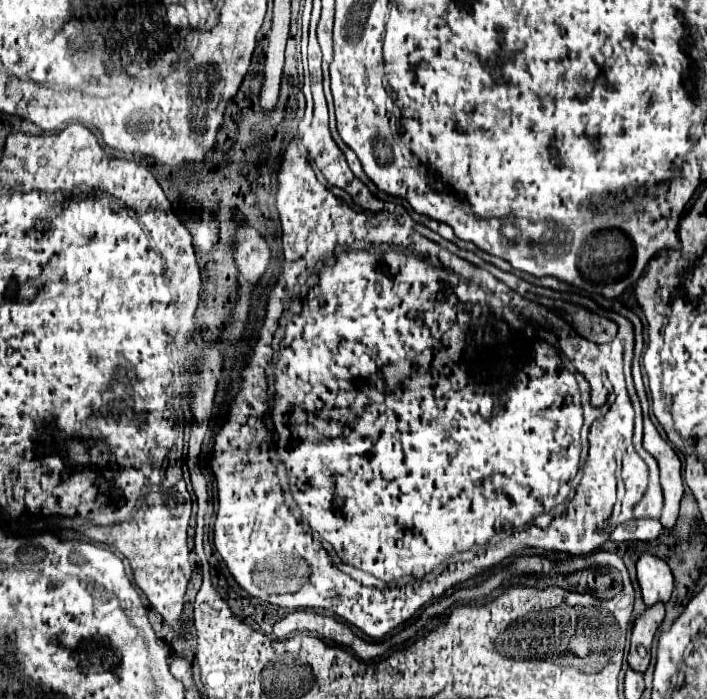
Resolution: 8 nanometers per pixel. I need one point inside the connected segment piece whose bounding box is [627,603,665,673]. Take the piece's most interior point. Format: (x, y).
(645, 627)

